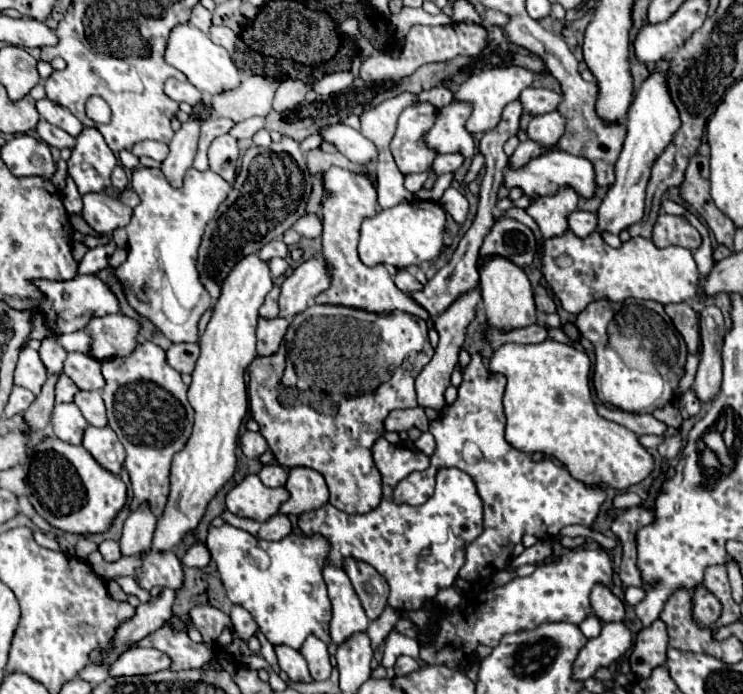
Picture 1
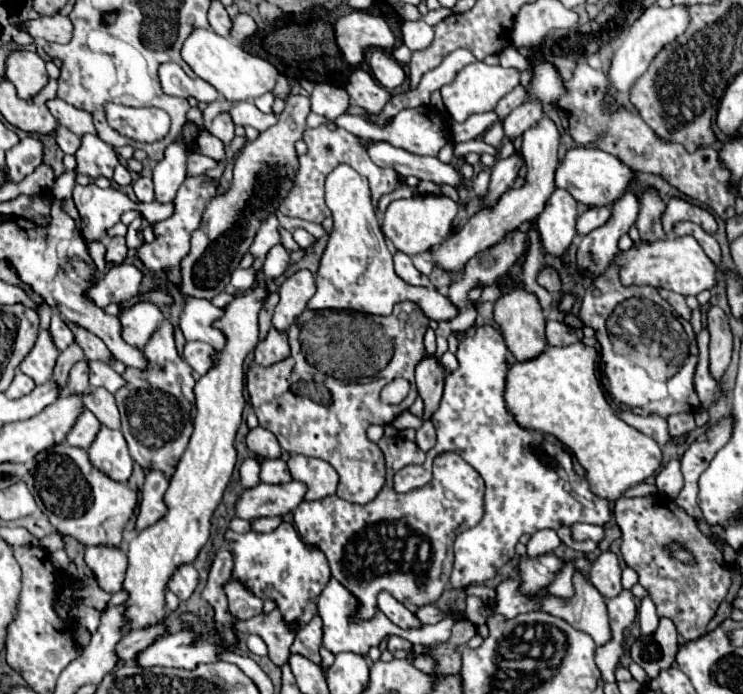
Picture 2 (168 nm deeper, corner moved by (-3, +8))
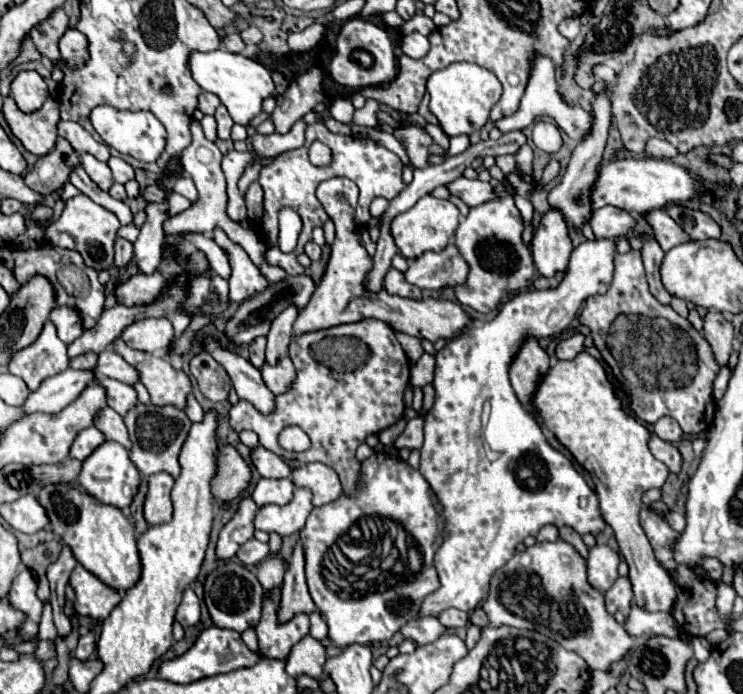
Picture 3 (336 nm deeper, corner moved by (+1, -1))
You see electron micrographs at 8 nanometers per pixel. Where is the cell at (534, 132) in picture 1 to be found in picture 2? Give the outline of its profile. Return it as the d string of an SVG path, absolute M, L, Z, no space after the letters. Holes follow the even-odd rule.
M542 117L534 127L530 127L530 131L524 131L522 155L524 155L526 167L528 167L526 183L520 189L506 191L494 207L484 207L474 217L470 217L470 221L464 225L464 229L460 233L452 233L432 253L434 263L442 269L458 273L466 265L468 259L472 259L476 253L496 245L508 231L516 229L518 225L522 225L526 221L534 221L542 213L546 199L556 189L554 187L554 169L558 167L558 145L560 145L560 131L558 131L558 125L550 117Z

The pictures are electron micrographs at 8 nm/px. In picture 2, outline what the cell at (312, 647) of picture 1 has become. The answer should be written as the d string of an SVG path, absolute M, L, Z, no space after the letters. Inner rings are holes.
M314 617L304 629L296 633L296 639L292 643L292 653L300 653L310 661L314 661L316 665L320 665L322 663L320 647L322 647L322 619Z

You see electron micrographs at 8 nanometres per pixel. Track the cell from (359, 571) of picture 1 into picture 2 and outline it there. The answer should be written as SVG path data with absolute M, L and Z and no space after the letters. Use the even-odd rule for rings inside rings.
M382 591L378 595L378 607L380 611L398 627L402 629L408 629L408 627L420 627L418 619L414 613L410 613L402 603L398 603L388 591Z

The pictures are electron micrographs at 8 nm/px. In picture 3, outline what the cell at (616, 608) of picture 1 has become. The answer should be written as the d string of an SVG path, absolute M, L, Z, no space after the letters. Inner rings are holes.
M596 544L588 556L588 580L594 588L606 592L618 578L620 554L608 544Z

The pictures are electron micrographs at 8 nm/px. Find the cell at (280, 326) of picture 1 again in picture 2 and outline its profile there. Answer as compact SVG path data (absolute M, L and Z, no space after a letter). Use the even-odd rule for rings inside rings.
M274 327L268 331L266 339L260 341L254 349L254 361L258 365L272 365L290 355L288 347L288 335L284 331L274 331Z

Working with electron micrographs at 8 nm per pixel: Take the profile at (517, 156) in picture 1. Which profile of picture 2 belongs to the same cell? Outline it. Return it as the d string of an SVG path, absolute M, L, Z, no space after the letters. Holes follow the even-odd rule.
M514 151L508 159L498 159L494 169L492 169L492 181L490 181L490 189L488 189L488 195L484 197L484 203L486 205L494 205L496 199L510 189L510 185L514 183L514 179L518 177L518 171L520 167L524 165L524 159L522 159L522 153L520 151Z

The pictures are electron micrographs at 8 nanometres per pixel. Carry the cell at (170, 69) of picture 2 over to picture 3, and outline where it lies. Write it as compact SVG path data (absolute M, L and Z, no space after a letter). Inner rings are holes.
M202 92L200 98L198 98L198 108L200 108L204 114L214 114L214 110L218 108L218 104L220 104L218 96L214 96L214 94L210 94L210 92Z

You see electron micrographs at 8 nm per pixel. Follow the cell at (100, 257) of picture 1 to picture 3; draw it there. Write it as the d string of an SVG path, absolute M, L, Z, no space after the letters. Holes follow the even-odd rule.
M116 238L114 250L116 250L114 266L118 266L118 268L128 266L130 260L132 260L132 256L134 256L134 252L132 252L132 242L128 242L128 240L124 240L124 238Z

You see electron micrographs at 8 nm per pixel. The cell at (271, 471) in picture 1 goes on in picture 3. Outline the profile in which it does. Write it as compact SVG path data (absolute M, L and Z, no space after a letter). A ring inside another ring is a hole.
M262 478L256 484L252 500L256 502L258 508L262 508L266 504L284 506L284 504L288 504L292 500L292 490L294 490L294 484L290 480L268 480L268 478Z

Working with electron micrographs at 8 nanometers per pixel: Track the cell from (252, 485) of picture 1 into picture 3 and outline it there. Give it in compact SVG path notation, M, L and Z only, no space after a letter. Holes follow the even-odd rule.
M296 488L294 500L290 504L260 508L254 524L258 530L264 530L268 534L276 532L280 536L292 536L304 528L312 508L312 492L308 488Z

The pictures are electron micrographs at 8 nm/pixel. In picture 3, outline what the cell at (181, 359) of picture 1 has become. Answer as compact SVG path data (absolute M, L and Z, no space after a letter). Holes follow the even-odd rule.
M202 352L192 358L190 370L194 378L198 380L200 392L212 400L212 402L224 402L230 392L230 378L226 376L226 370L208 354Z

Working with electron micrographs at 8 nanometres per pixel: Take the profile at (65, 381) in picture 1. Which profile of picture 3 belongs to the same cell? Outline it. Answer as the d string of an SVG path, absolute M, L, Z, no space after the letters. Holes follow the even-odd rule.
M86 352L86 354L80 354L80 356L72 358L70 360L70 368L76 368L76 370L94 370L96 360L98 360L98 354Z

